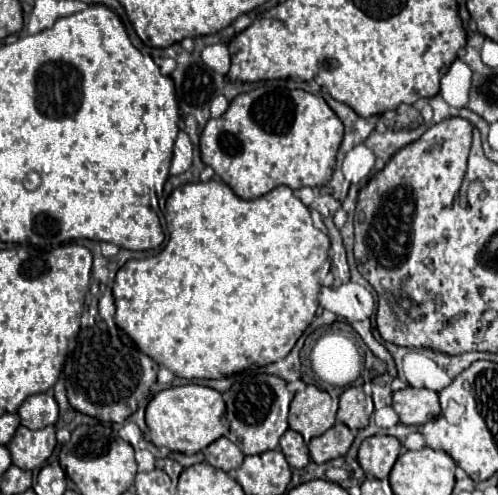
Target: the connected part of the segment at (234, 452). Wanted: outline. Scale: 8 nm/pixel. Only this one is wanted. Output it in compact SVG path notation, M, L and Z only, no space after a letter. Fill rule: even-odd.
M220 437L212 445L208 445L204 455L206 455L206 461L212 467L222 469L226 473L232 471L232 469L238 469L242 465L242 461L244 461L244 453L226 437Z

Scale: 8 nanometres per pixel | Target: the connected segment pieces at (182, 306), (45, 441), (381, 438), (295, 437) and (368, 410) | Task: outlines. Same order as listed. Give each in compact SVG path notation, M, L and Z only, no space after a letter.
M210 179L206 183L186 183L168 197L165 209L166 231L169 236L168 245L154 257L146 259L130 259L120 271L116 273L114 281L114 297L116 297L116 325L136 341L142 353L148 353L158 365L170 369L174 375L184 379L222 379L236 375L248 367L264 367L268 363L274 363L290 353L290 349L296 345L300 335L306 331L310 321L316 315L318 309L318 295L324 279L331 268L329 258L330 239L320 229L314 229L310 219L310 209L294 195L294 191L286 185L280 185L272 189L270 193L258 197L258 199L240 199L234 195L234 191L220 179Z
M52 425L32 431L26 427L18 427L14 439L8 449L12 455L12 463L20 469L40 469L42 463L52 455L56 447L56 429Z
M372 435L362 441L358 451L358 463L366 471L366 477L388 479L400 455L400 441L390 435Z
M288 429L282 437L280 437L280 451L284 453L286 461L290 463L290 467L294 469L304 469L310 463L310 455L308 455L308 445L304 443L302 435Z
M352 385L344 389L340 395L340 409L338 409L338 419L348 425L352 431L364 429L368 425L368 419L372 415L372 405L366 393L362 391L360 385Z

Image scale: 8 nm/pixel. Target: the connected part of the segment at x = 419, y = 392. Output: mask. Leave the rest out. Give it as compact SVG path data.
M406 387L392 395L392 407L404 425L424 425L440 415L438 393L430 389Z

